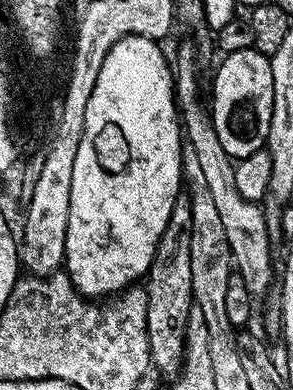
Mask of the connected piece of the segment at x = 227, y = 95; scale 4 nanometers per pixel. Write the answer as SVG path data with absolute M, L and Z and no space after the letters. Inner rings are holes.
M253 47L245 51L233 51L222 58L215 82L211 85L209 108L211 118L221 139L221 147L232 159L248 157L253 151L264 148L269 135L269 123L273 115L273 71L271 59Z

